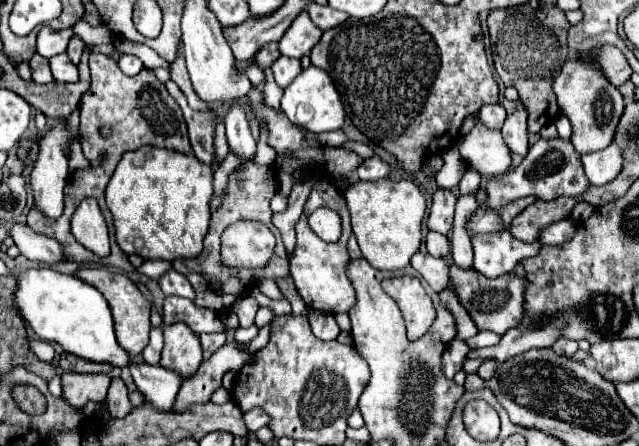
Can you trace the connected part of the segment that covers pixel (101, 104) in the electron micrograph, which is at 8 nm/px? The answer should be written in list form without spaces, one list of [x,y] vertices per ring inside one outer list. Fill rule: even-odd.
[[[92,53],[90,55],[90,71],[92,71],[92,85],[80,99],[80,131],[82,131],[82,151],[84,151],[84,157],[90,161],[92,169],[74,173],[72,181],[68,181],[68,185],[64,189],[64,215],[60,219],[52,221],[46,215],[42,215],[36,207],[32,207],[28,213],[28,225],[46,237],[54,237],[64,247],[66,261],[78,261],[78,263],[90,261],[90,263],[102,263],[102,265],[108,265],[108,267],[120,269],[120,271],[134,271],[132,263],[128,261],[128,255],[122,253],[122,249],[118,249],[118,245],[114,241],[114,225],[112,225],[112,215],[104,203],[104,189],[106,189],[120,157],[126,151],[134,151],[142,145],[152,145],[152,147],[174,149],[178,153],[190,153],[188,131],[186,131],[186,123],[184,123],[178,103],[166,93],[166,87],[154,77],[154,73],[150,69],[144,69],[142,73],[128,77],[120,71],[118,63],[112,57]],[[102,125],[112,127],[112,135],[106,139],[100,137],[100,133],[98,133],[98,129]],[[100,153],[106,153],[108,157],[104,161],[100,161]],[[84,197],[94,197],[106,217],[106,223],[110,229],[110,245],[112,245],[110,257],[104,257],[104,259],[96,257],[86,247],[82,247],[70,233],[70,217]]]

